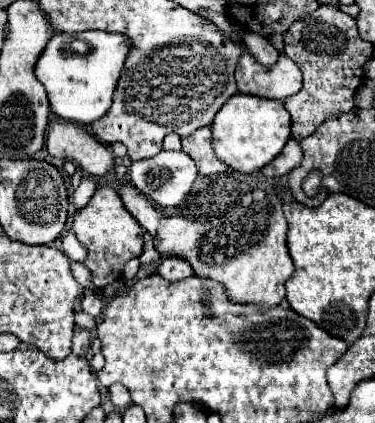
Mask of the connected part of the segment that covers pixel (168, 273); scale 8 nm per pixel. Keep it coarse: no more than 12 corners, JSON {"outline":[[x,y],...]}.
{"outline":[[166,257],[158,273],[166,281],[192,275],[192,265],[182,257]]}

